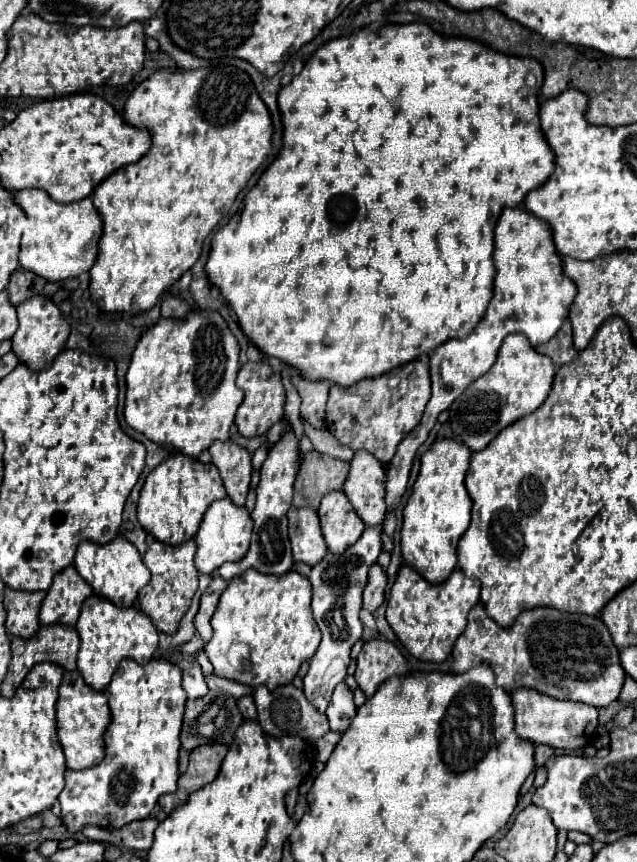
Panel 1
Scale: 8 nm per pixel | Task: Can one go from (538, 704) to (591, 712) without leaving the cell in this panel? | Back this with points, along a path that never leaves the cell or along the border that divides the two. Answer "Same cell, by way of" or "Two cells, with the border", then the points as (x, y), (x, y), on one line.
Same cell, by way of (564, 708)

